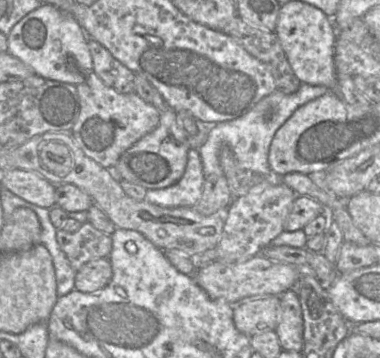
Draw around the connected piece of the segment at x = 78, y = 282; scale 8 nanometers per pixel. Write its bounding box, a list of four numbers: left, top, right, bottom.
[75,258,112,293]

